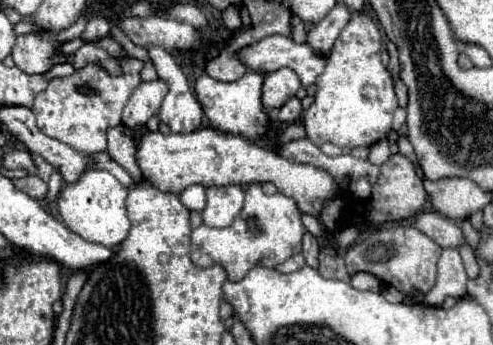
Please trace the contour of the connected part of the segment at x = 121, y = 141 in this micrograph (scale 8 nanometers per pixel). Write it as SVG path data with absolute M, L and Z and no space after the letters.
M120 125L108 129L108 153L110 153L110 157L118 165L122 165L132 175L132 179L136 183L142 183L144 181L142 171L138 169L136 157L134 157L136 155L136 145L138 145L138 141L140 141L140 137L144 133L148 133L148 129L140 129L134 135L124 135Z

